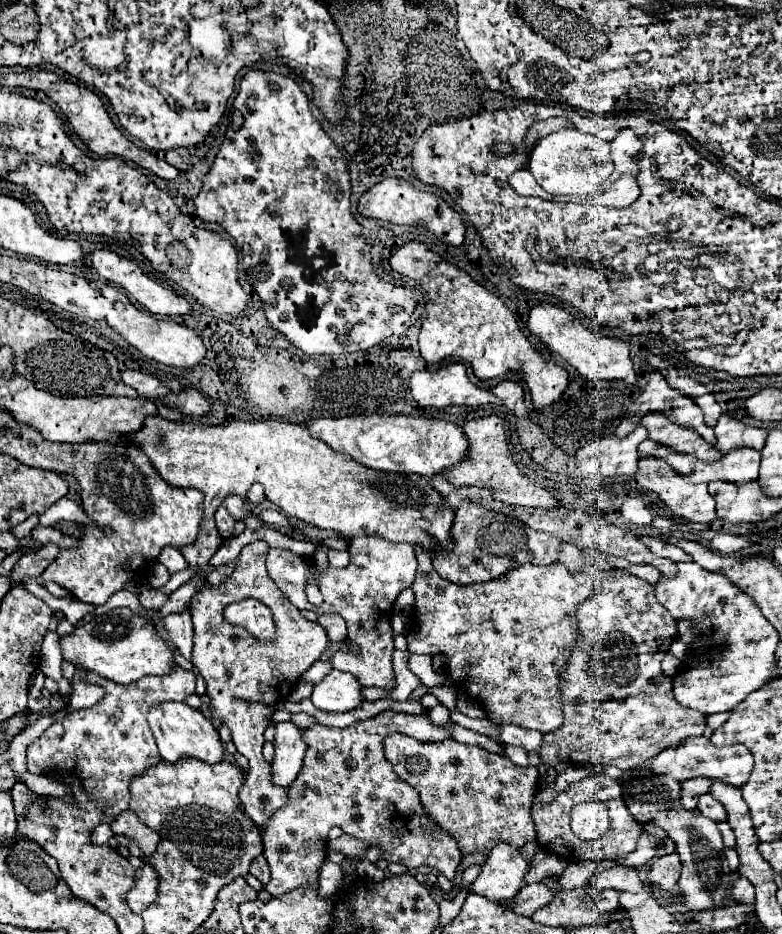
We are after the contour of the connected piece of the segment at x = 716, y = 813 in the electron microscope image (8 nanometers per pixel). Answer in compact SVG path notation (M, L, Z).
M711 794L701 796L697 808L699 808L699 812L701 812L703 816L707 816L707 818L711 818L711 820L715 820L715 822L725 822L725 820L727 820L727 812L725 812L723 804L717 802L715 798L711 798Z

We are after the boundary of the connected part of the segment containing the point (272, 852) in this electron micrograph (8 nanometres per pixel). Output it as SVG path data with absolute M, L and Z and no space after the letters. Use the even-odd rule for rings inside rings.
M385 710L369 720L355 722L349 728L327 728L313 724L309 728L303 728L303 740L307 744L307 754L303 760L303 768L295 782L287 788L287 806L279 808L263 826L263 856L271 868L271 880L265 886L265 890L271 896L281 896L285 892L291 892L293 888L299 888L307 882L317 882L319 878L319 866L325 860L325 840L327 832L333 826L339 826L343 834L349 834L353 838L363 840L367 846L377 846L383 850L383 858L387 862L399 862L407 868L419 868L419 866L437 866L445 874L445 878L453 880L455 870L461 862L461 852L457 848L455 838L443 830L421 806L419 794L413 786L403 782L395 772L393 766L383 758L383 738L391 732L401 732L407 736L413 736L415 740L423 742L441 742L451 738L451 724L437 726L429 720L427 714L403 714Z

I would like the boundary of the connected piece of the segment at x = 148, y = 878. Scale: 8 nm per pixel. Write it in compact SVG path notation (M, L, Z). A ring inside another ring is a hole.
M148 864L137 869L135 887L127 894L127 904L141 914L158 895L159 874Z

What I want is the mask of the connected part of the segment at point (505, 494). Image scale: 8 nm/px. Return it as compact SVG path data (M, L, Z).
M485 416L485 418L475 418L465 422L463 434L469 442L469 450L465 454L465 460L451 466L449 470L443 470L447 480L461 488L461 486L477 486L477 488L487 488L495 500L505 502L505 504L515 504L515 506L535 506L535 508L553 508L559 502L555 500L553 494L549 494L545 488L539 488L531 478L523 476L517 468L517 464L511 458L509 452L509 442L505 438L503 430L503 420L499 416Z

